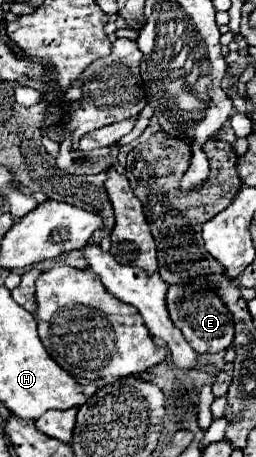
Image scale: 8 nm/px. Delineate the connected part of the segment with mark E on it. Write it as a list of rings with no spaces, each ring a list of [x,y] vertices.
[[[172,285],[166,293],[166,307],[172,323],[182,331],[196,353],[220,353],[234,341],[234,321],[226,303],[216,295],[206,297],[206,293],[210,291],[194,285]]]

